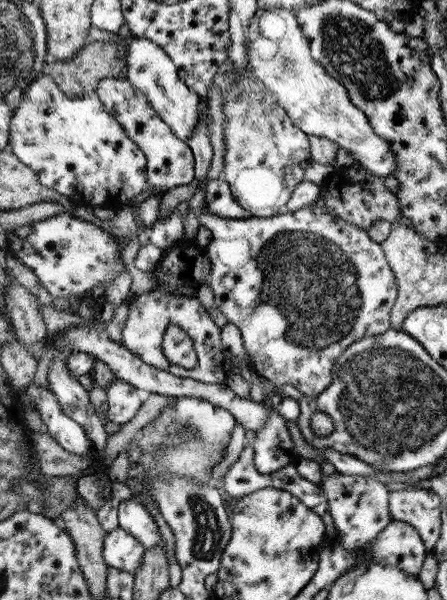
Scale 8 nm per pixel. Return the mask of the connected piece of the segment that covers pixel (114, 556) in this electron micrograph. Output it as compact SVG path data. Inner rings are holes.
M117 527L104 536L102 555L108 567L117 567L127 573L137 573L146 551L142 543L131 533Z

